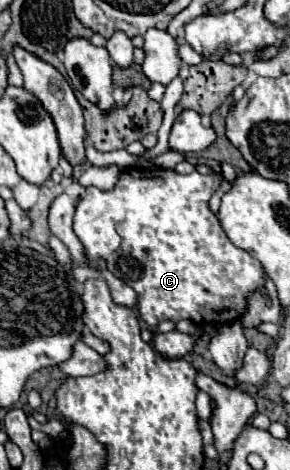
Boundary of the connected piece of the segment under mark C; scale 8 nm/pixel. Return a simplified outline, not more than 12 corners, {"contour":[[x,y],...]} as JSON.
{"contour":[[128,168],[74,232],[140,318],[234,322],[266,272],[208,200],[222,174]]}

